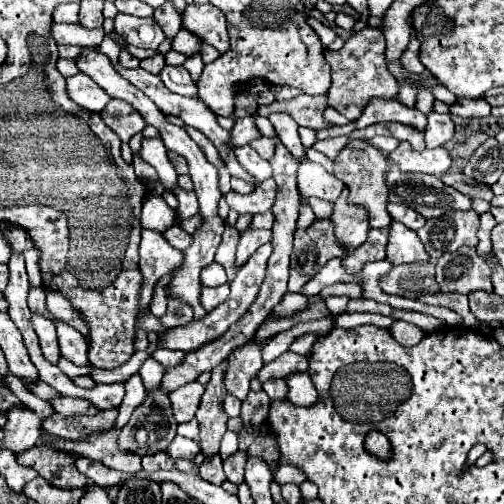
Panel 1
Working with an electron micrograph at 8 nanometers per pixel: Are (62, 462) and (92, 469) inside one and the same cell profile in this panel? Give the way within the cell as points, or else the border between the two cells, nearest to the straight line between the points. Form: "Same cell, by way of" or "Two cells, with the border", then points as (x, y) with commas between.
Two cells, with the border (76, 456), (76, 467), (81, 471), (81, 474), (84, 474), (88, 478), (89, 484)

